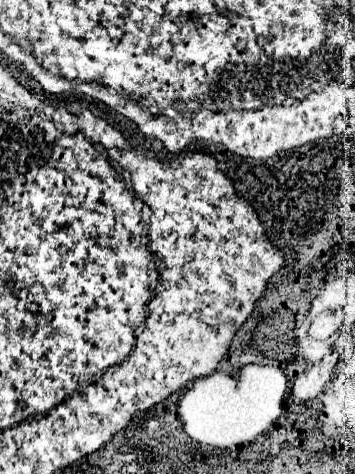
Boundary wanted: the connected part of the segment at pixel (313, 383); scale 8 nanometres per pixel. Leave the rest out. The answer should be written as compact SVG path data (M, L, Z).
M331 346L327 350L327 354L317 362L313 364L309 370L305 370L293 384L293 392L291 392L291 398L295 404L305 404L313 398L317 398L323 390L323 386L331 380L331 374L333 374L333 366L337 364L339 360L339 352L335 346Z

